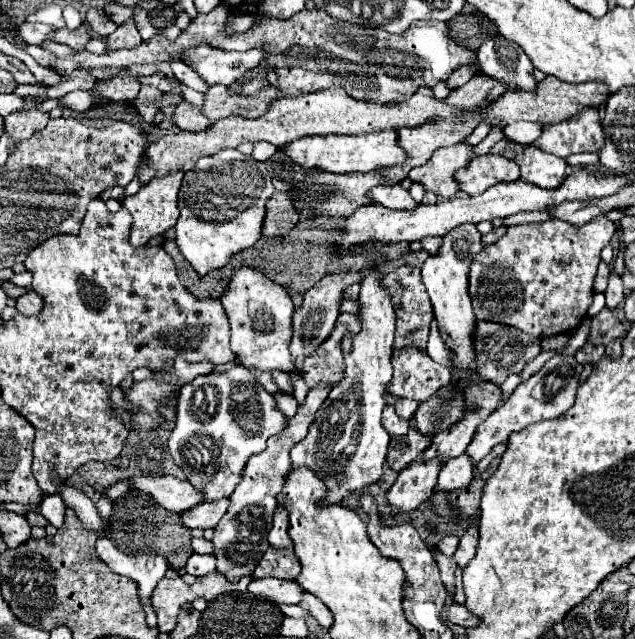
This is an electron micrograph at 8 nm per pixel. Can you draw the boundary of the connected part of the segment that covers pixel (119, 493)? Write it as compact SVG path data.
M120 480L113 486L109 487L104 494L110 500L116 502L118 498L122 497L129 491L130 491L129 482L127 482L126 480Z

